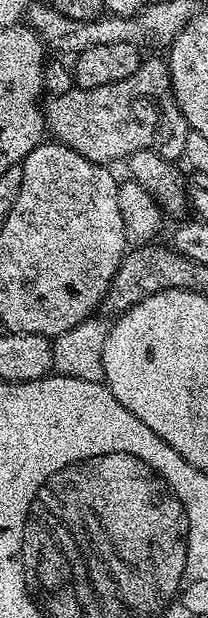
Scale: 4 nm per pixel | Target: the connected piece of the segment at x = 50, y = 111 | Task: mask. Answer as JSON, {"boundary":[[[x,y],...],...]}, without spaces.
{"boundary":[[[166,59],[147,60],[140,63],[135,73],[105,86],[81,88],[72,86],[67,92],[50,97],[51,104],[45,108],[45,124],[58,143],[74,150],[94,164],[109,166],[113,162],[126,161],[137,151],[153,151],[164,159],[175,162],[183,156],[185,138],[189,131],[187,119],[175,101],[171,88],[171,73]]]}

